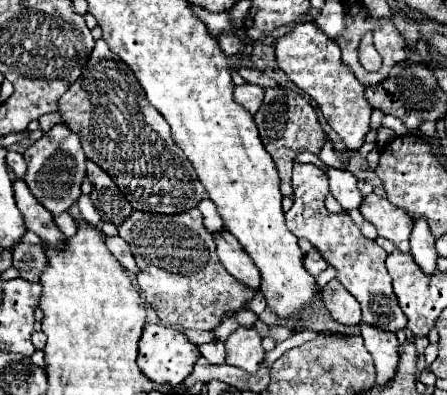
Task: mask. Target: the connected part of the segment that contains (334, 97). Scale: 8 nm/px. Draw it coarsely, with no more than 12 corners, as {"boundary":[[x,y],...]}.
{"boundary":[[315,23],[277,39],[285,80],[357,151],[373,109]]}

